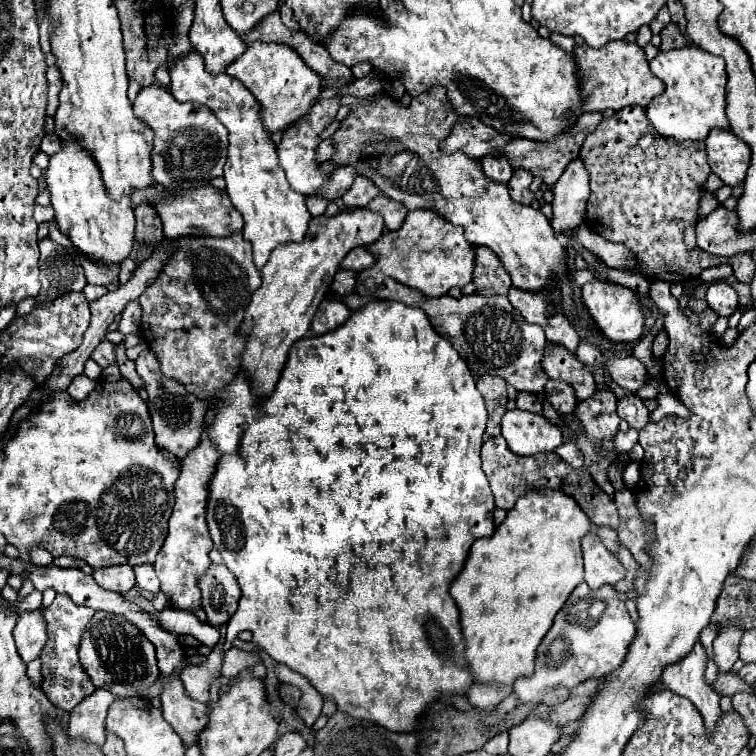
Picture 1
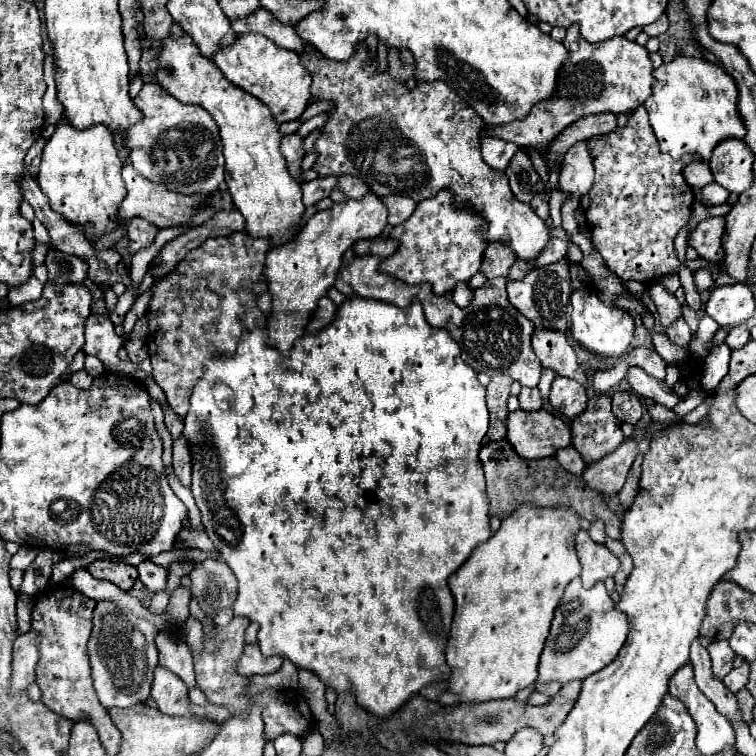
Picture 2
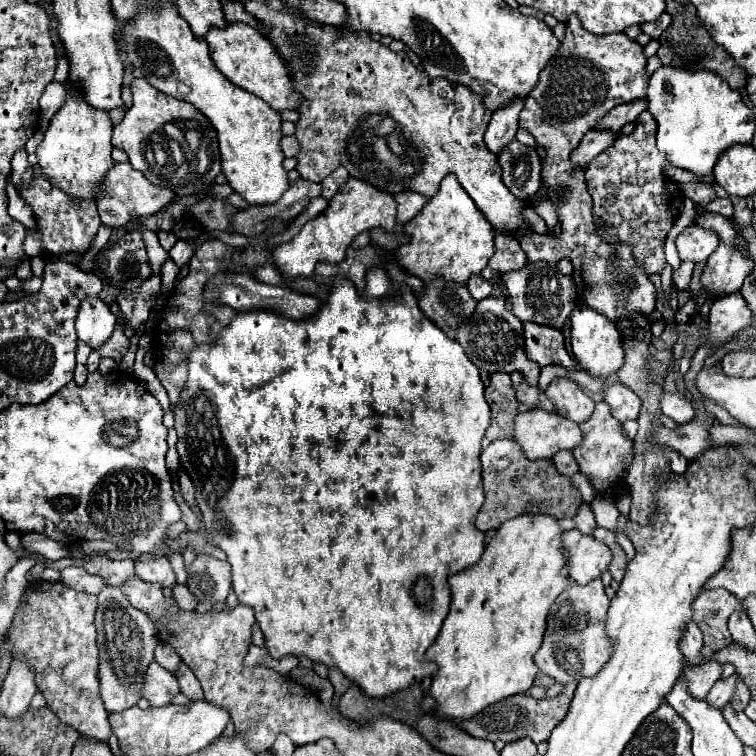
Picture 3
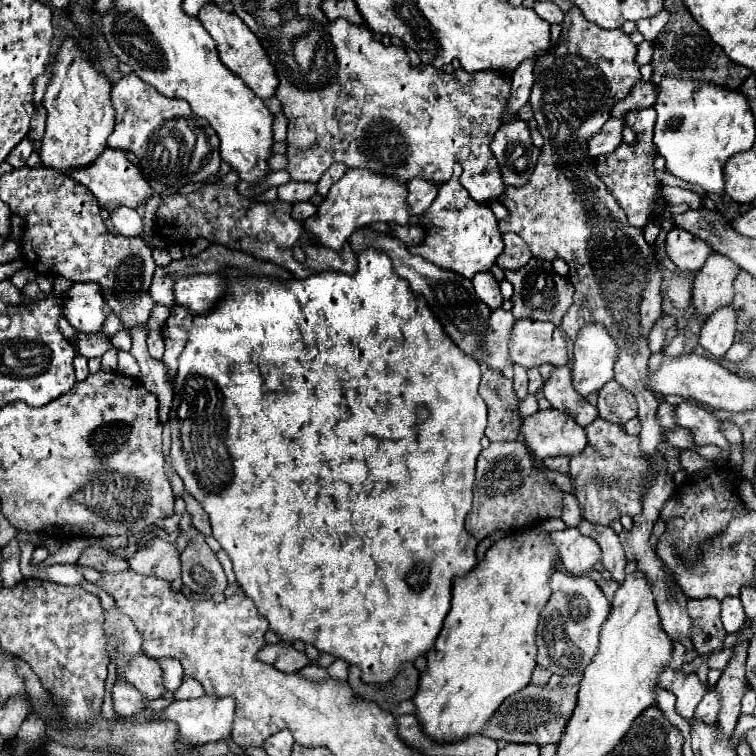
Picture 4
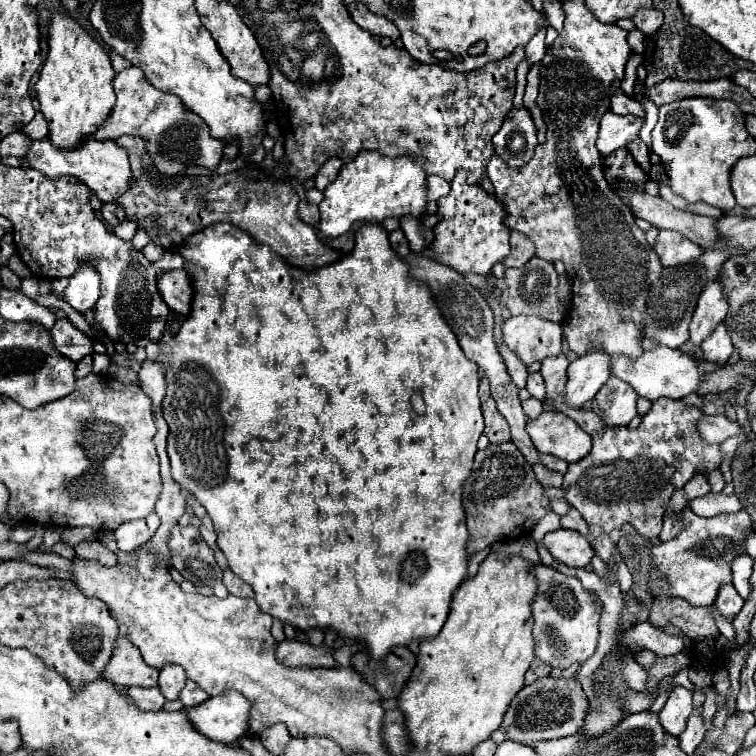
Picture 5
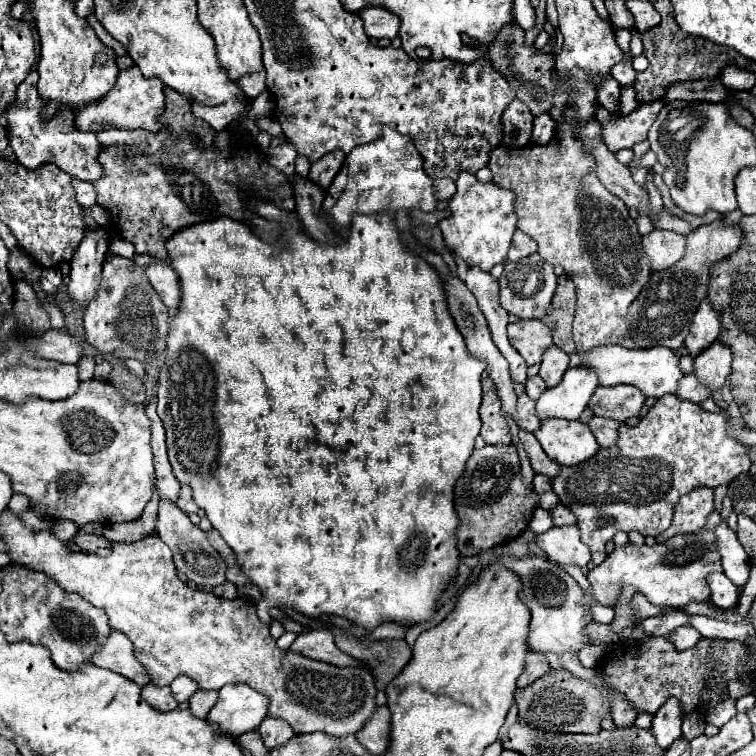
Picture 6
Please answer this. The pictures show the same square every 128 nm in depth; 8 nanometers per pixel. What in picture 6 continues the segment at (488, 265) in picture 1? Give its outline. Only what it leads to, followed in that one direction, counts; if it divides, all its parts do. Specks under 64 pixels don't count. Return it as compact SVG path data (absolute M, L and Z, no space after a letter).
M516 230L516 232L514 232L514 238L512 238L512 246L510 246L510 250L508 250L508 260L516 262L516 260L520 260L520 258L524 258L524 256L534 254L536 250L538 250L538 244L536 244L528 234Z

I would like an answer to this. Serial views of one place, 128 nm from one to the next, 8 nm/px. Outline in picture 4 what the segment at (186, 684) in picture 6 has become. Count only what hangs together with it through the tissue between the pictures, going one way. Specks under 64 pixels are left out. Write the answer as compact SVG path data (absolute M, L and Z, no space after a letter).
M160 658L158 664L162 668L162 682L164 682L166 690L174 692L182 684L182 678L184 678L180 660L176 660L176 658Z

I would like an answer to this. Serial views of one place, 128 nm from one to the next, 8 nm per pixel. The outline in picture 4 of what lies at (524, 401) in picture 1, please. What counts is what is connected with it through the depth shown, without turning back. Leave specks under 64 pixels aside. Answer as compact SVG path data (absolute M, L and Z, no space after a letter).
M514 364L514 390L516 396L522 400L528 394L528 376L526 376L526 368L520 364Z

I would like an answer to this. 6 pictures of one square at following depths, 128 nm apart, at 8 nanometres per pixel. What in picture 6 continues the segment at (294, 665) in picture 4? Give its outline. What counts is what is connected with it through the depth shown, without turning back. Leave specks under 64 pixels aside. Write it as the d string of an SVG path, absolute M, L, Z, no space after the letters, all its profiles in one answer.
M312 630L308 634L300 634L290 650L308 656L312 660L320 660L334 666L362 666L360 660L354 660L352 656L340 652L334 644L334 636L330 630Z

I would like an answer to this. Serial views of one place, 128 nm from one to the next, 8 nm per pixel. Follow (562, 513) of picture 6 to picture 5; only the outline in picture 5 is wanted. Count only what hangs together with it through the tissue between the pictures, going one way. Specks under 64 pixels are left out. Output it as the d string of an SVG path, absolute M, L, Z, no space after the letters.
M570 508L566 516L562 516L562 528L576 530L576 532L580 532L582 536L586 536L586 534L588 534L588 526L584 524L584 518L582 518L574 508Z

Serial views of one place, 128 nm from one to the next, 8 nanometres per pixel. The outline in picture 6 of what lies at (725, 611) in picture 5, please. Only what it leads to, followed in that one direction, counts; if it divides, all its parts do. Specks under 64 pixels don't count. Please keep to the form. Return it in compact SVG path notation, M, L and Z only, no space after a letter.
M712 572L708 576L708 586L710 586L710 600L720 606L720 608L734 608L738 602L738 590L736 586L728 580L724 572Z

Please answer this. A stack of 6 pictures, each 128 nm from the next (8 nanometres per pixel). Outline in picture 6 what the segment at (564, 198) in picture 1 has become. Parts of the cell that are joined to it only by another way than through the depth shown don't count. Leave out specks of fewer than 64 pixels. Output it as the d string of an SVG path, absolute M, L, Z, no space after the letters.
M654 100L648 104L640 104L632 114L620 116L616 120L610 118L610 112L602 106L596 108L596 118L600 118L604 128L604 140L612 152L622 148L632 148L636 142L646 140L652 122L656 120L664 100Z

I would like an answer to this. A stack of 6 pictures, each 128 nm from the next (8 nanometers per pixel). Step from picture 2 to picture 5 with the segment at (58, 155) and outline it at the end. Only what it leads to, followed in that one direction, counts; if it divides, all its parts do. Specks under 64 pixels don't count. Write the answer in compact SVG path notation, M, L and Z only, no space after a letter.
M54 12L50 18L48 54L40 70L40 80L34 90L40 102L40 112L50 126L50 140L56 148L76 148L80 140L90 136L114 106L114 68L106 50L90 38L90 34L64 12Z

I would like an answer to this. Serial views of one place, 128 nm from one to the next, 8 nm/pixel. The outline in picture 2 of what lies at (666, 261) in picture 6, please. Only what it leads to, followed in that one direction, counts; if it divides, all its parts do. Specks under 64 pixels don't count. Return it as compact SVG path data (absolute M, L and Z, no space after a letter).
M708 218L700 222L690 238L688 244L698 252L700 258L710 260L710 262L720 262L722 254L722 234L724 234L724 218Z

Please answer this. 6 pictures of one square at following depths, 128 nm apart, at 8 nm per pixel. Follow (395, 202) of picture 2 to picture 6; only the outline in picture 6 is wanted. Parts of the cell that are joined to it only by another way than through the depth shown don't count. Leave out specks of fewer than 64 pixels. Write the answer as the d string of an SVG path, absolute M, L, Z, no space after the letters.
M436 178L434 184L436 184L436 190L438 190L436 196L440 200L446 200L446 198L454 196L454 192L456 192L456 184L452 182L452 178Z

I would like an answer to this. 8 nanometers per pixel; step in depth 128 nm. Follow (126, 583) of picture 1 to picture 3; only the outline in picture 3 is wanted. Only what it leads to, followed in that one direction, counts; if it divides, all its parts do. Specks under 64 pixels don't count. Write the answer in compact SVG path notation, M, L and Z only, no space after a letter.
M96 554L84 564L84 570L90 574L102 576L106 580L106 584L120 586L120 584L124 584L124 580L134 576L134 562L130 558L110 560L104 554Z

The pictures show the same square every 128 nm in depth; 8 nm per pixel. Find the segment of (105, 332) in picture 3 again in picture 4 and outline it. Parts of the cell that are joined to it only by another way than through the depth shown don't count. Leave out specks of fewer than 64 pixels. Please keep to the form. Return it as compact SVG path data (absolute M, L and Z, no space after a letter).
M94 282L72 284L70 290L64 294L62 314L74 328L80 328L82 332L100 332L106 320L102 308L102 290Z

